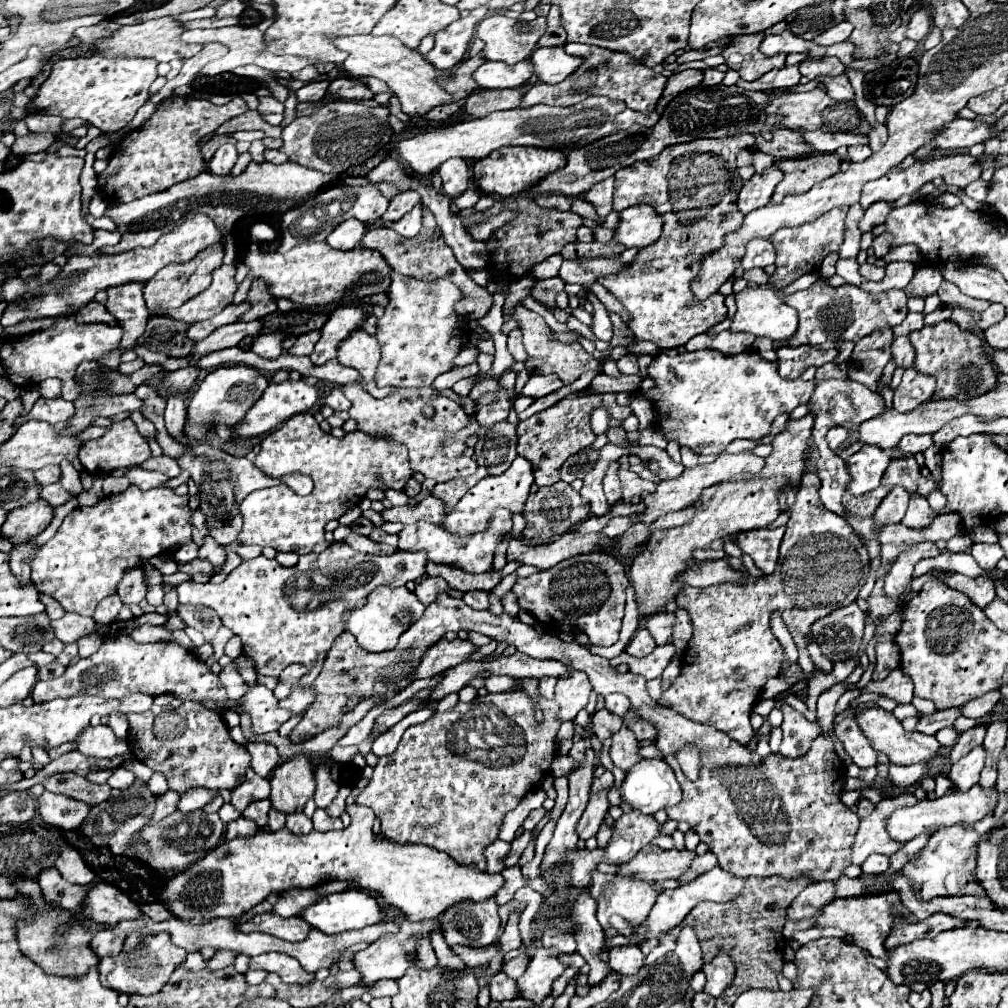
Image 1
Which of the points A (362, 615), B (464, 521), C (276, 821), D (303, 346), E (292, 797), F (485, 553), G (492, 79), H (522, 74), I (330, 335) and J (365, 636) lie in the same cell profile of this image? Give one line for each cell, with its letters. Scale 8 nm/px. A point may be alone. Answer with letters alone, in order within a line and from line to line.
A J
B
C
D
E
F
G H
I

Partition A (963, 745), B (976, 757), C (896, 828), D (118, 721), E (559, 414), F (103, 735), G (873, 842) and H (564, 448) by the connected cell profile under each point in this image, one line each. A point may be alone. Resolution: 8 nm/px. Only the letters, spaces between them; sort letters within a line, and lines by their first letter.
A
B
C
D
E H
F
G

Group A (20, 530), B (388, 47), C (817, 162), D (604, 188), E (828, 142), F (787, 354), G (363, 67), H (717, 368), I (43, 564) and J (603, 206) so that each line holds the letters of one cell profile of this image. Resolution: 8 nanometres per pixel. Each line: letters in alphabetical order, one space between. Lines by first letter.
A
B G
C
D J
E
F
H
I

